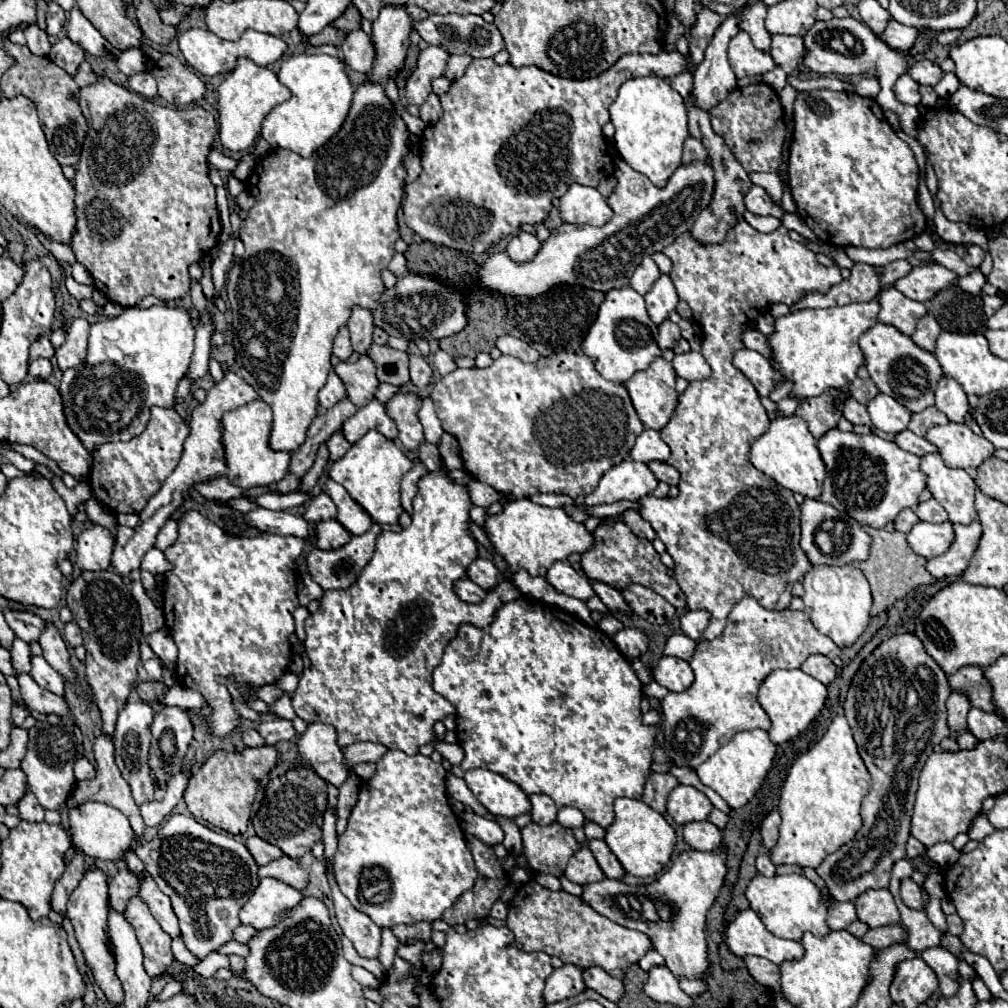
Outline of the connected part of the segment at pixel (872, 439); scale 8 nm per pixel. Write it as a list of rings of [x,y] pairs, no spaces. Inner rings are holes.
[[[832,429],[818,439],[818,451],[826,465],[824,489],[818,499],[852,515],[860,525],[884,529],[904,507],[916,507],[918,495],[926,489],[926,477],[918,467],[920,457],[902,451],[876,433],[858,435]]]

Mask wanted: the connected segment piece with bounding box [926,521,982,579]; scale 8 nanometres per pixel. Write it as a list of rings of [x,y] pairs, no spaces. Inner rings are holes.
[[[972,521],[970,525],[954,525],[954,543],[944,555],[938,555],[926,563],[926,569],[936,577],[936,579],[946,579],[946,577],[960,577],[962,571],[968,567],[972,555],[976,553],[982,527],[980,521]]]

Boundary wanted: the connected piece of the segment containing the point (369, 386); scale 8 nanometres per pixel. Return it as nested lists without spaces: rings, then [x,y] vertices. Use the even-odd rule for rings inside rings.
[[[362,355],[356,363],[340,361],[334,367],[334,371],[342,379],[342,383],[346,387],[346,393],[348,393],[348,399],[356,407],[364,407],[368,401],[374,399],[378,379],[376,379],[374,361],[368,355]]]

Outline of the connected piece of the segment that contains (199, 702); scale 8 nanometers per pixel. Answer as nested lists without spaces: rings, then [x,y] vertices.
[[[174,685],[172,689],[168,689],[164,703],[166,705],[180,705],[180,707],[186,707],[192,711],[200,711],[200,709],[208,707],[208,701],[198,691],[182,687],[182,685]]]

